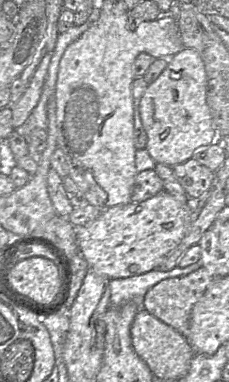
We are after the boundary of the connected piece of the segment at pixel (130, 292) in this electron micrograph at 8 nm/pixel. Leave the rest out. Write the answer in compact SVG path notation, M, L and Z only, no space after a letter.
M197 262L187 267L175 266L169 271L151 270L143 274L111 279L109 281L111 306L122 306L126 303L135 303L138 311L143 308L143 300L146 292L160 281L173 277L188 275L201 267Z

